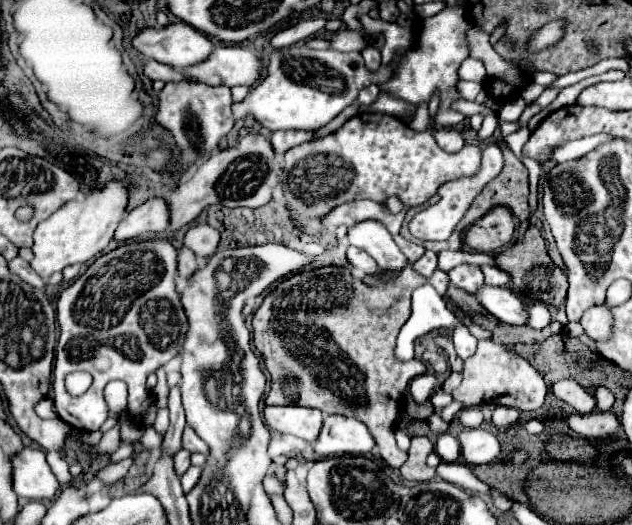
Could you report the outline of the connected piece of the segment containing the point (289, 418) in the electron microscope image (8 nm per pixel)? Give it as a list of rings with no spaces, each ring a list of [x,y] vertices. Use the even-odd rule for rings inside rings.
[[[266,406],[264,418],[270,430],[298,436],[306,442],[314,442],[320,434],[324,414],[318,408],[302,406]]]

